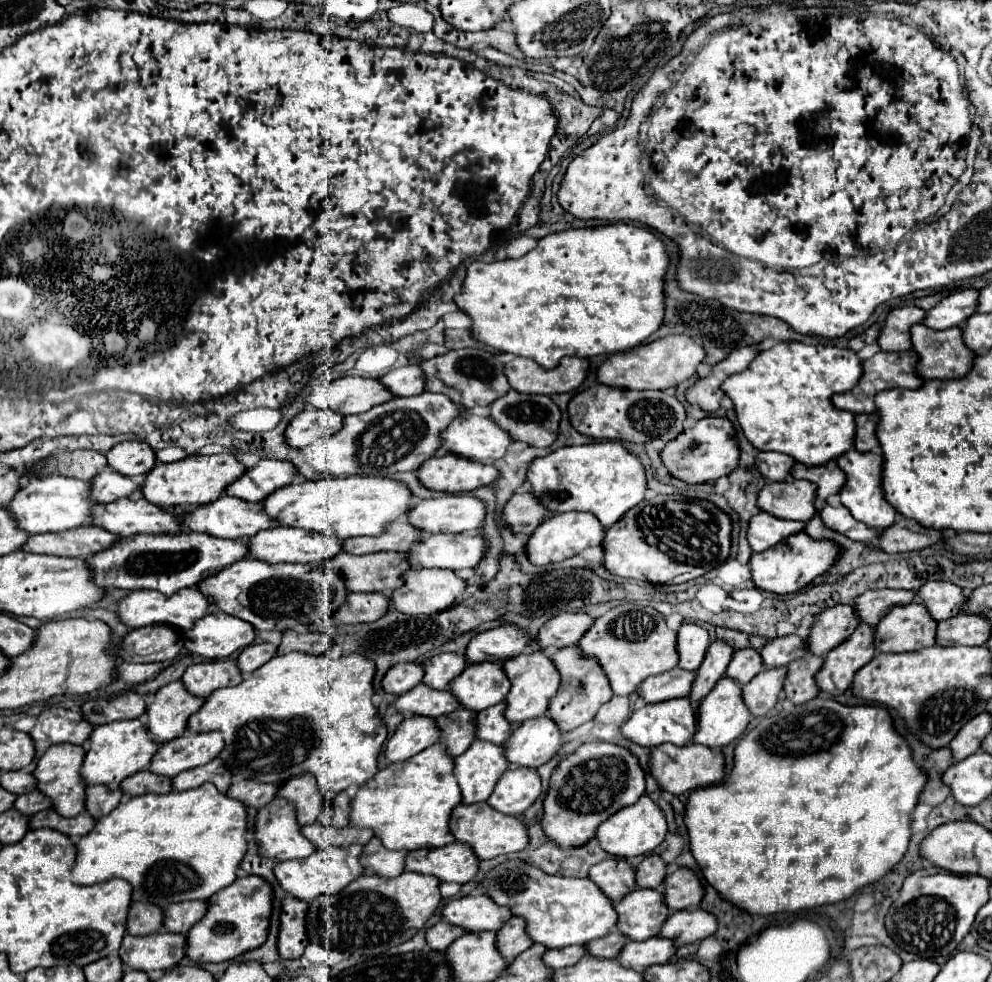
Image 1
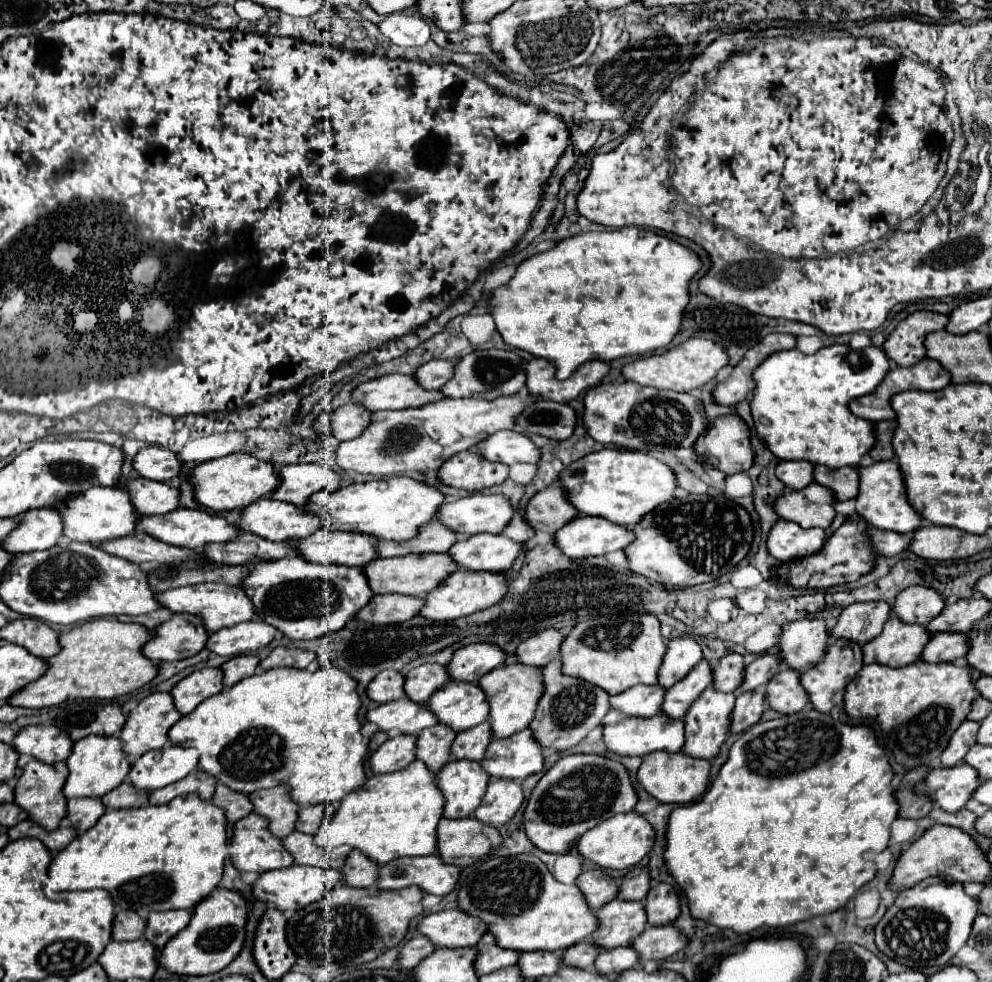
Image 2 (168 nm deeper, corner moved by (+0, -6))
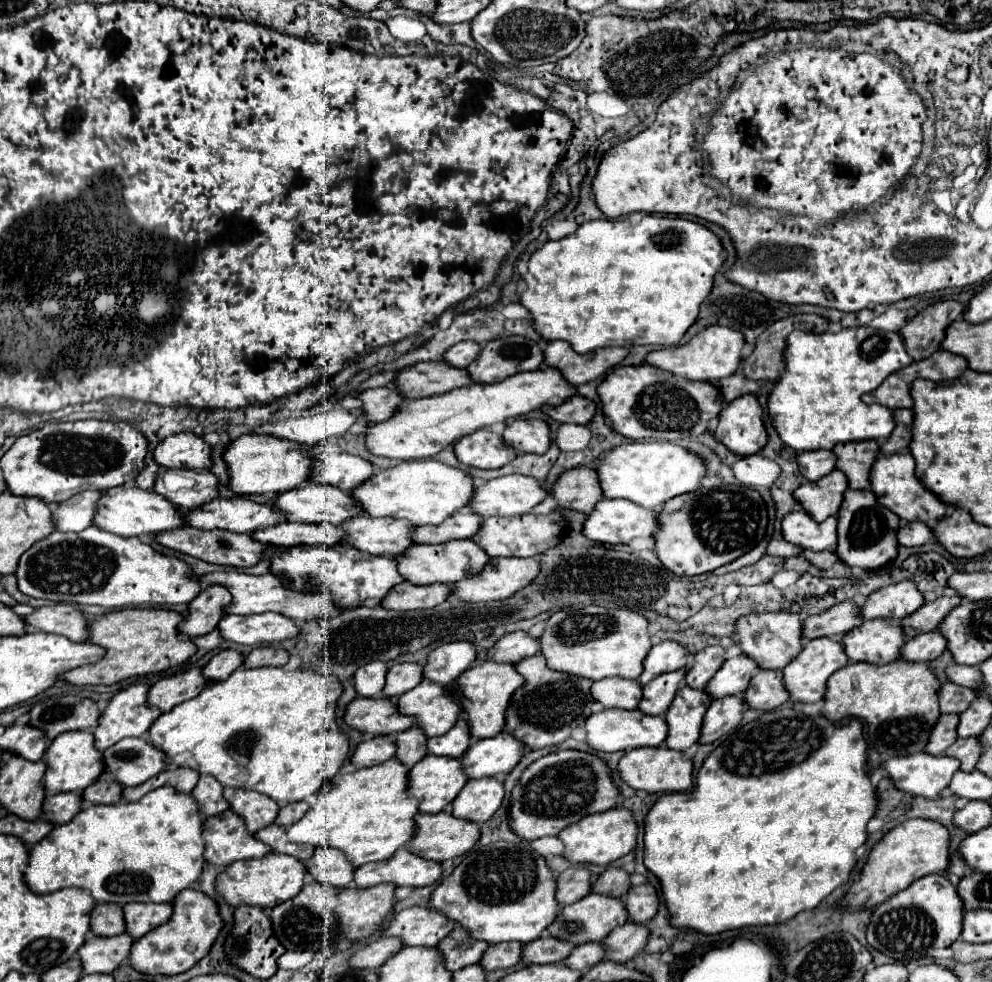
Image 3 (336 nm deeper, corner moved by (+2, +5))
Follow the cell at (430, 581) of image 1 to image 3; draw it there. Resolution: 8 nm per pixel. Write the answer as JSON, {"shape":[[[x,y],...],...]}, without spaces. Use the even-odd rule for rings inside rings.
{"shape":[[[490,558],[476,576],[452,584],[452,596],[462,602],[504,600],[530,584],[538,572],[534,558]]]}

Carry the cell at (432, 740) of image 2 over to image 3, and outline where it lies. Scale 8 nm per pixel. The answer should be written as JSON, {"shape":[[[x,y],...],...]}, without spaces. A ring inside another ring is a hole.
{"shape":[[[412,726],[396,736],[398,742],[398,760],[406,766],[414,766],[426,756],[426,740],[428,736],[420,726]]]}

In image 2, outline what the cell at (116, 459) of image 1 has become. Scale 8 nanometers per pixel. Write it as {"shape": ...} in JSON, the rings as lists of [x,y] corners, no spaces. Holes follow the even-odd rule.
{"shape":[[[146,447],[134,459],[134,469],[148,479],[154,481],[170,481],[180,475],[182,461],[170,449],[160,447]]]}

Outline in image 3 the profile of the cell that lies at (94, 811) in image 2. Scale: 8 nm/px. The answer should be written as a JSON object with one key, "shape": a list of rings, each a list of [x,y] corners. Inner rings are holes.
{"shape":[[[62,792],[56,796],[46,796],[44,800],[44,818],[54,824],[68,824],[84,804],[84,798],[74,792]]]}

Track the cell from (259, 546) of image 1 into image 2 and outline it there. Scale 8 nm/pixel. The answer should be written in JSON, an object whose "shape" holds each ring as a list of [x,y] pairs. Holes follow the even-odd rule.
{"shape":[[[320,529],[314,535],[298,541],[294,547],[298,553],[312,563],[334,563],[334,565],[366,565],[378,557],[374,551],[378,539],[356,531],[334,531]]]}

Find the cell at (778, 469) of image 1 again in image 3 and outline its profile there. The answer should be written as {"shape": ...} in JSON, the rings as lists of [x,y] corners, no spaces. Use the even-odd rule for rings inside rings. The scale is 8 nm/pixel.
{"shape":[[[820,450],[800,452],[796,456],[796,464],[800,468],[800,474],[806,480],[816,482],[816,480],[820,480],[822,476],[826,476],[826,474],[830,474],[834,470],[836,458],[834,458],[832,452],[820,452]]]}

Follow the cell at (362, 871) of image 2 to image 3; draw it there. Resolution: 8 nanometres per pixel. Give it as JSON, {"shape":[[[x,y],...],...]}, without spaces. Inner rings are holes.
{"shape":[[[316,848],[316,854],[306,862],[306,868],[318,882],[332,886],[350,886],[356,872],[350,860],[344,858],[344,852],[336,848]]]}

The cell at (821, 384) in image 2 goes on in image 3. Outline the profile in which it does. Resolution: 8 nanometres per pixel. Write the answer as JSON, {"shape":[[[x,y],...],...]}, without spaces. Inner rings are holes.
{"shape":[[[872,326],[844,328],[842,332],[792,332],[784,348],[784,372],[778,376],[768,396],[768,414],[774,430],[784,444],[796,450],[832,450],[836,444],[884,440],[892,432],[892,410],[880,404],[864,404],[860,396],[872,392],[888,374],[908,366],[912,358],[904,350],[904,342],[896,332],[884,332]]]}

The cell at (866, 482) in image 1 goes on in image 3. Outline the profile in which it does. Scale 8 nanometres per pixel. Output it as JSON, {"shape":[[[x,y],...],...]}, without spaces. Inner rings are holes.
{"shape":[[[898,452],[898,454],[890,454],[890,456],[880,454],[870,472],[870,490],[876,494],[878,502],[884,508],[896,512],[906,522],[918,520],[924,524],[928,524],[928,522],[934,524],[948,510],[948,506],[944,502],[940,502],[930,490],[922,488],[922,484],[914,478],[914,464],[912,464],[910,452],[904,452],[904,454]]]}

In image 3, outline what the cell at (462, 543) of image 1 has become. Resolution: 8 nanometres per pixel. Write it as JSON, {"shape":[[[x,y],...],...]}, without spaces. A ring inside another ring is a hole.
{"shape":[[[554,510],[546,516],[532,516],[532,514],[524,514],[524,516],[516,516],[516,518],[486,518],[480,526],[480,530],[470,538],[472,542],[476,542],[490,558],[496,556],[514,556],[514,558],[534,558],[540,552],[552,548],[552,544],[560,542],[562,536],[562,512]]]}

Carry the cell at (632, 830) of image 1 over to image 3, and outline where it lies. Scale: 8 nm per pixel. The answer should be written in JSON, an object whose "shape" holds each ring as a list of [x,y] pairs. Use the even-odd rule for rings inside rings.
{"shape":[[[612,808],[606,812],[596,812],[584,816],[580,822],[570,824],[560,832],[560,840],[564,842],[564,856],[574,864],[610,864],[636,848],[638,824],[634,814],[628,808]]]}

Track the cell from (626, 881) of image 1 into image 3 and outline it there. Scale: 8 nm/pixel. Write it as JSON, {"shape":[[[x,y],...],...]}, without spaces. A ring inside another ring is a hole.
{"shape":[[[570,866],[558,876],[558,902],[574,904],[592,892],[592,872],[584,866]]]}

